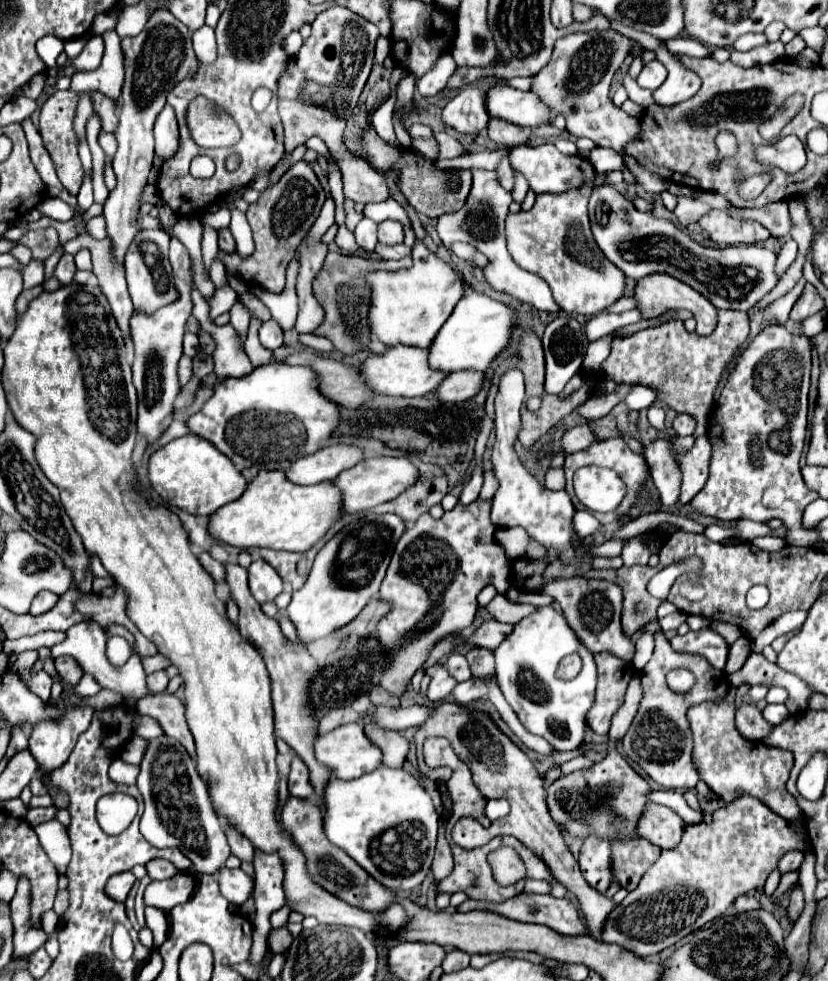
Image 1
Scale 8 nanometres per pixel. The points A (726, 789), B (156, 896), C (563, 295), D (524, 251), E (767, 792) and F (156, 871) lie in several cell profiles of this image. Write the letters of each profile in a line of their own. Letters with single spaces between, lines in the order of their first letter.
A E
B
C D
F

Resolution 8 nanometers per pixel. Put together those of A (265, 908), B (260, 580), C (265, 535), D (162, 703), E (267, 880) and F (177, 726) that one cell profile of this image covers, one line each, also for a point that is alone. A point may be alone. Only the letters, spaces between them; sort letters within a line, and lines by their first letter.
A E
B
C
D F

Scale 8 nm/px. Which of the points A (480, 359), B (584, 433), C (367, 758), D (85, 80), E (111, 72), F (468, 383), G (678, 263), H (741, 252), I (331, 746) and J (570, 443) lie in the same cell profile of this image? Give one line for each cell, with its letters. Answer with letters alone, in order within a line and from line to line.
A
B J
C I
D E
F
G H

